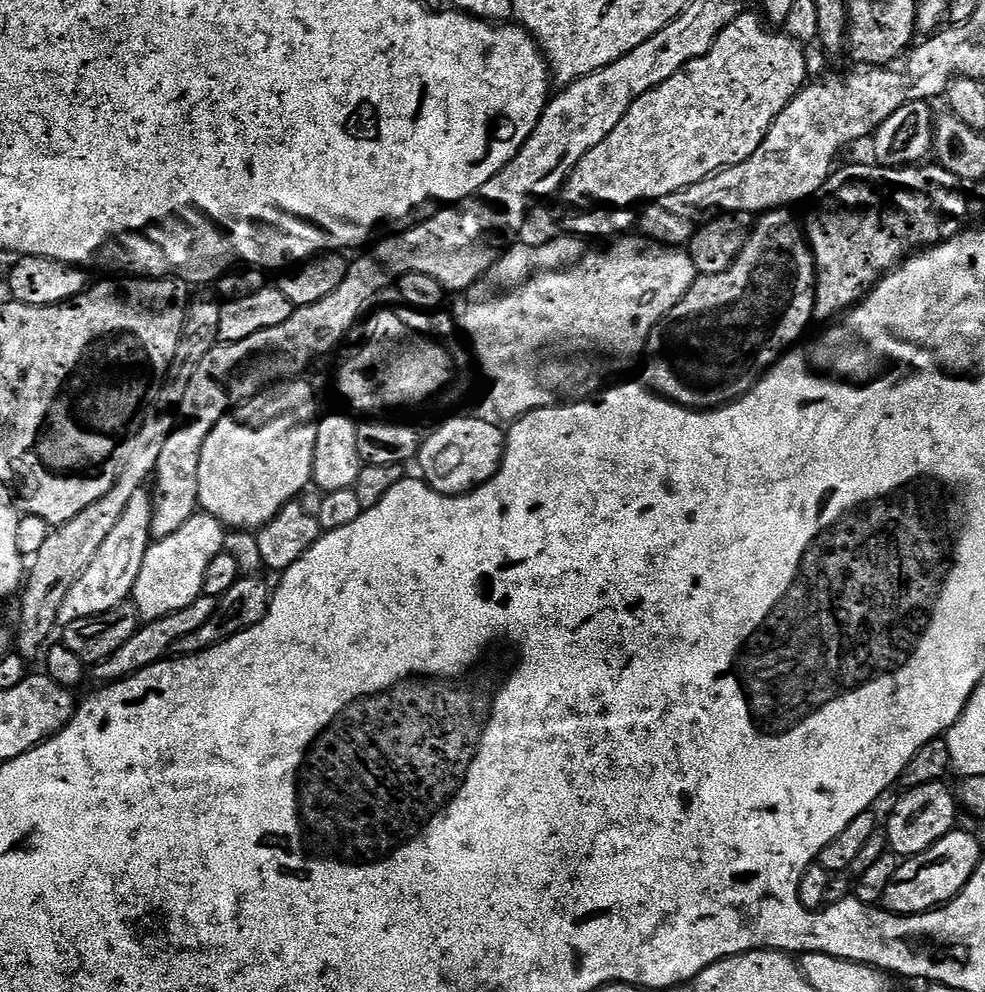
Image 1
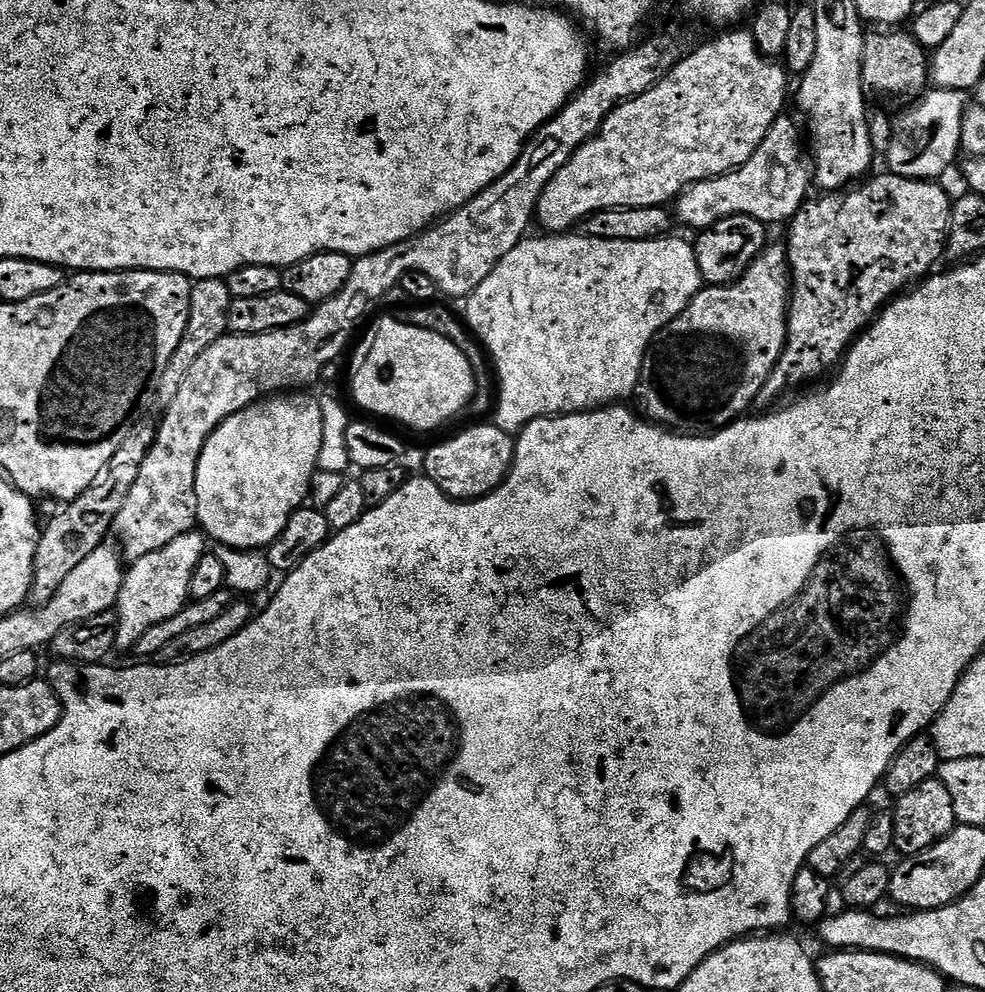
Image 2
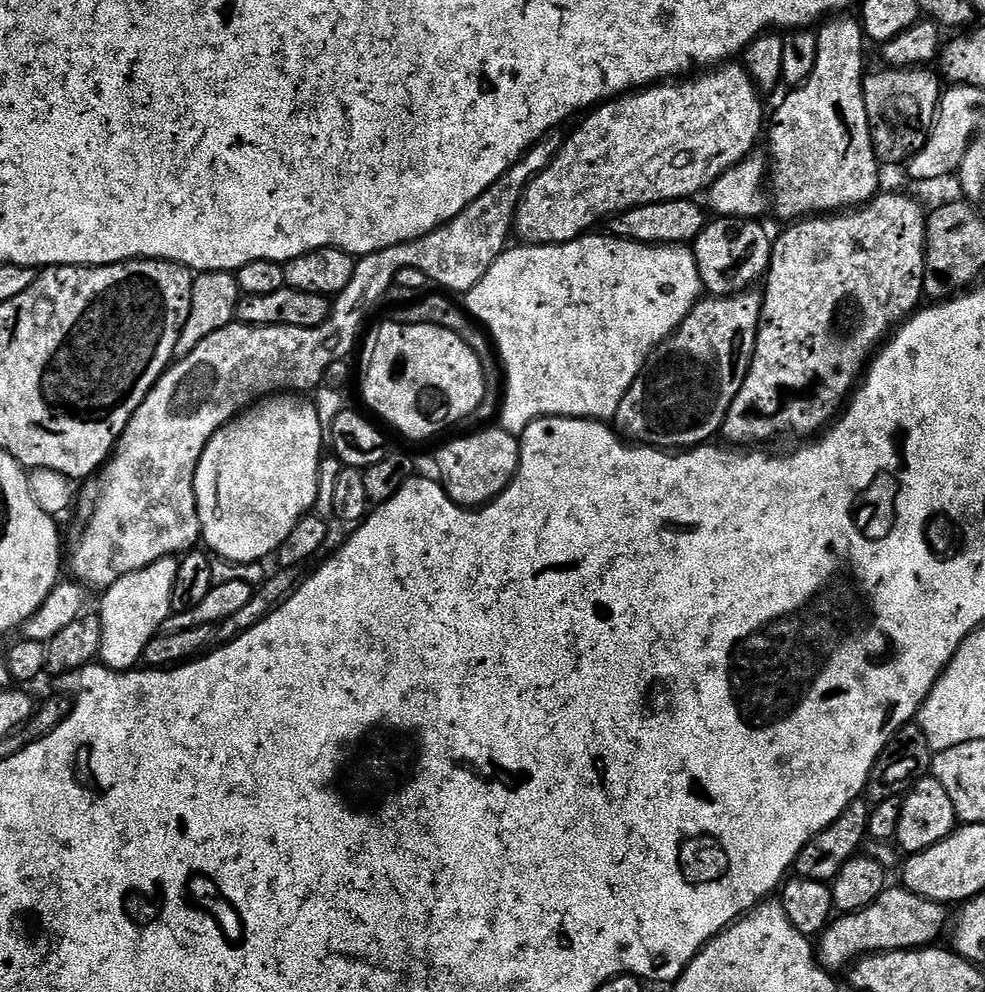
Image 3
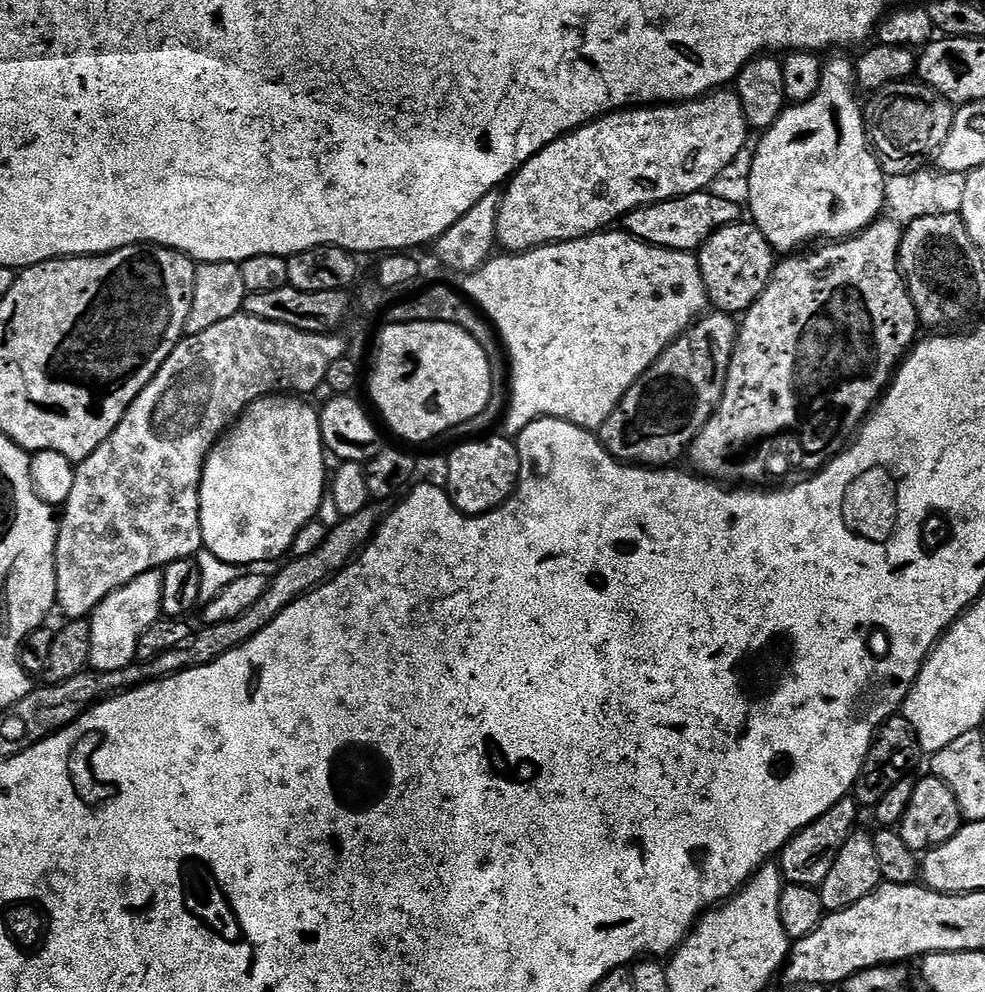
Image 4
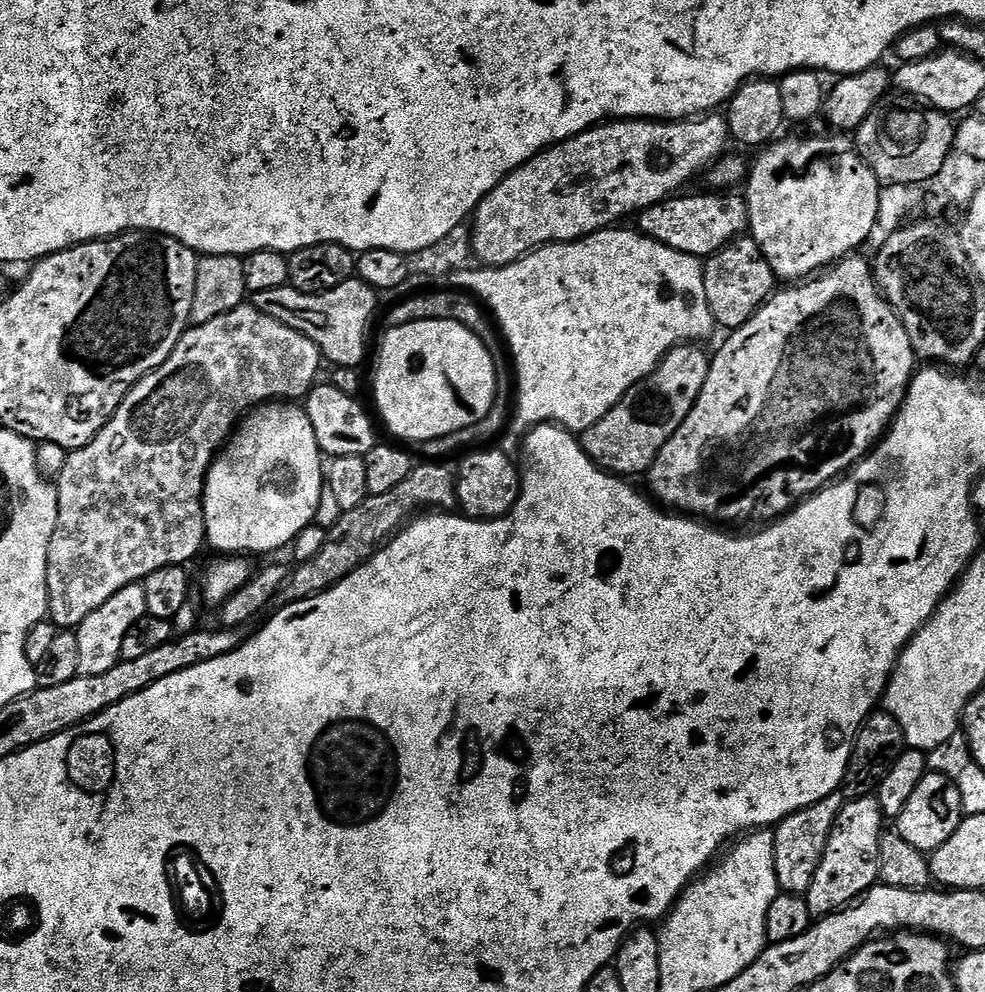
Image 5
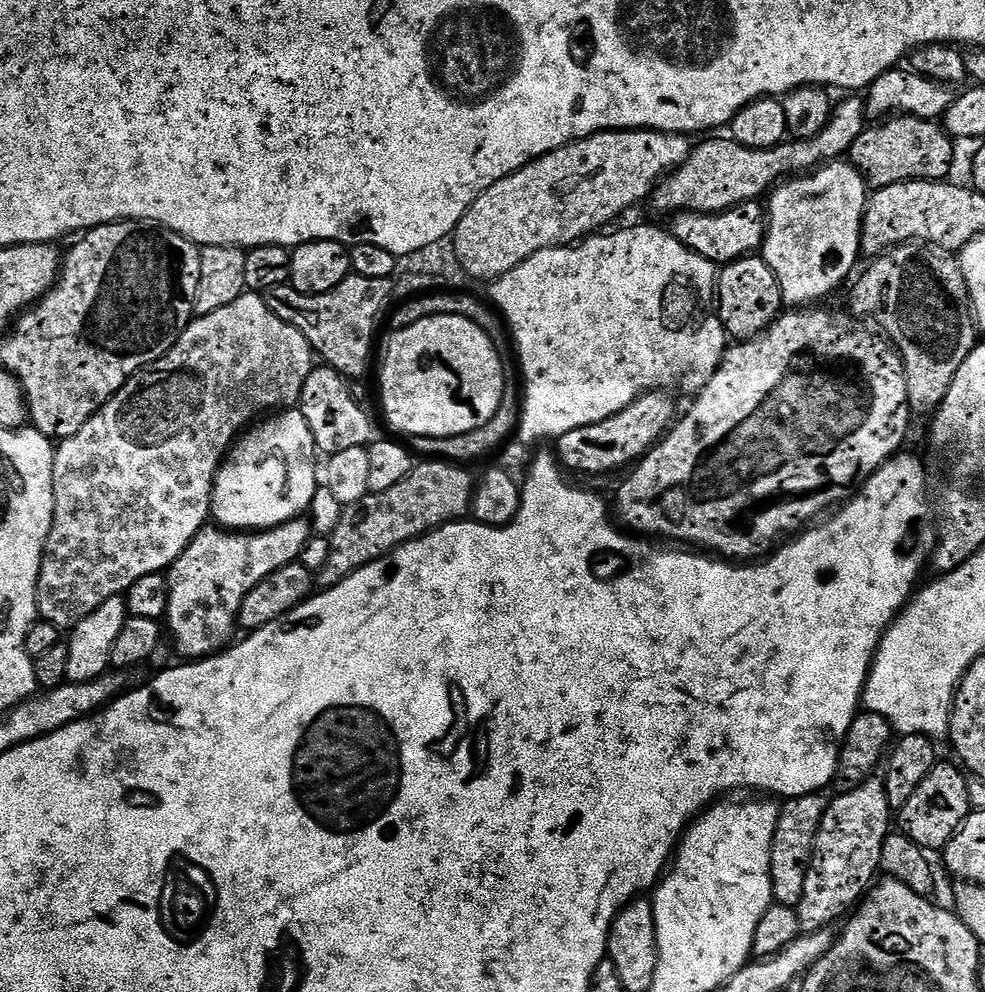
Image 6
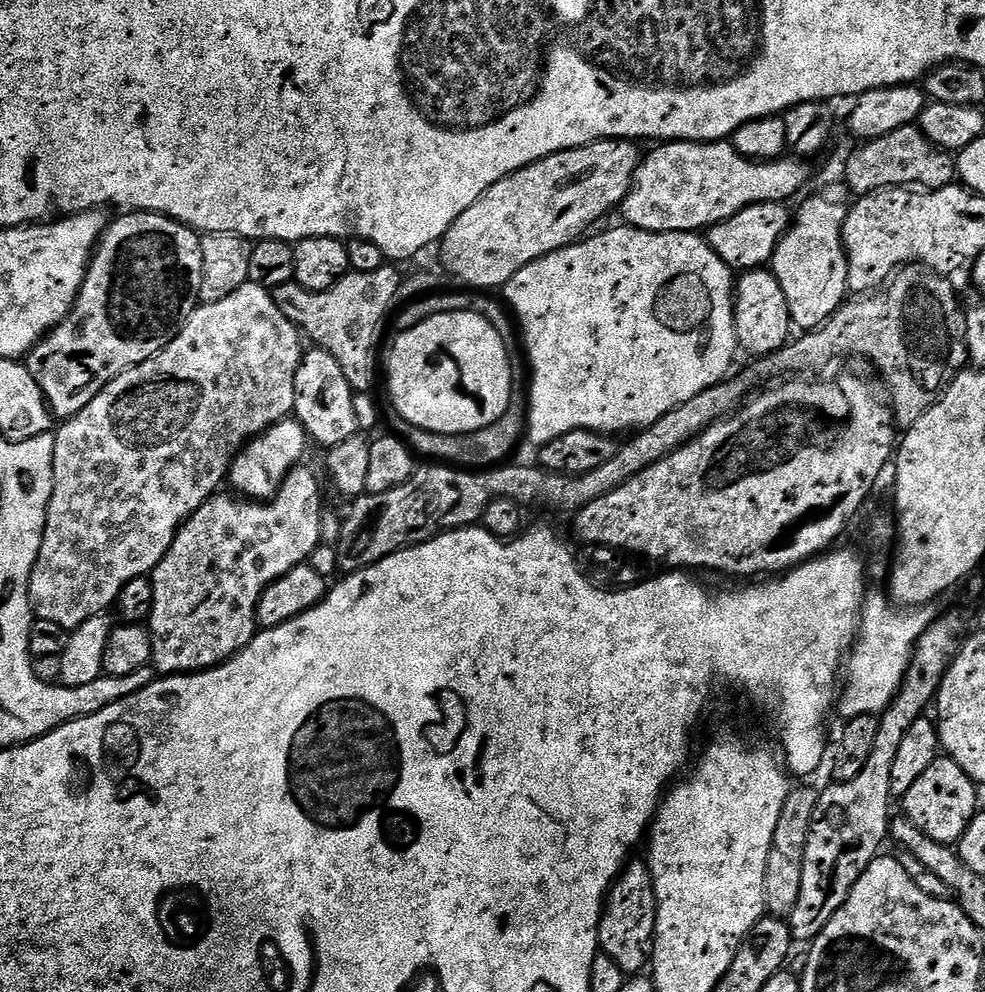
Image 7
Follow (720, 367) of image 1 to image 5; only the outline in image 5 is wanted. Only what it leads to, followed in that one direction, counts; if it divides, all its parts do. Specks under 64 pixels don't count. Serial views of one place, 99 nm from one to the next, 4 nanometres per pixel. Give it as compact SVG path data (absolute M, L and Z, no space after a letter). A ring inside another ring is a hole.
M685 342L670 349L645 380L639 380L601 420L594 422L594 426L579 433L580 445L599 468L621 478L633 478L632 476L638 475L639 472L640 475L647 473L648 469L656 463L662 448L670 442L670 438L674 438L674 434L684 425L686 418L694 410L698 396L702 394L702 386L706 386L712 361L709 353L704 353L700 348L703 347L699 343Z

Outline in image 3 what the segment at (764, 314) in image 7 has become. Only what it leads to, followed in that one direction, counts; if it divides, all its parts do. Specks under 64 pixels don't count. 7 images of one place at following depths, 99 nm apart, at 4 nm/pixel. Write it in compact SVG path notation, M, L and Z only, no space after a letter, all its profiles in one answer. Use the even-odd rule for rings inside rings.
M726 216L713 221L713 224L712 221L705 223L691 245L703 291L712 296L737 296L739 292L759 285L772 261L773 237L768 236L759 219L743 220L737 216Z

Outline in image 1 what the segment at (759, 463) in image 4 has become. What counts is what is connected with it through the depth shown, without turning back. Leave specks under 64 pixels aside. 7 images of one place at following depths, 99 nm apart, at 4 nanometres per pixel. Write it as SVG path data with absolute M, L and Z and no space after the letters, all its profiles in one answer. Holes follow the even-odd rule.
M875 162L837 167L831 178L816 193L808 220L806 216L808 244L816 259L815 319L831 321L847 313L876 287L881 278L917 250L932 248L965 231L968 196L964 188L965 185L958 177L935 162L899 168L888 168L885 164Z

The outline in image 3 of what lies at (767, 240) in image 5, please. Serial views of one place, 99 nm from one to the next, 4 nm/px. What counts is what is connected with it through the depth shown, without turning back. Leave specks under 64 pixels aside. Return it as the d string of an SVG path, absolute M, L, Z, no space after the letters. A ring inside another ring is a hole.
M836 14L825 19L818 28L818 62L814 62L814 74L810 74L808 81L801 88L791 89L788 97L776 108L776 113L771 113L770 124L773 124L772 133L768 136L767 155L770 157L770 204L784 222L795 222L805 218L811 218L817 214L836 214L841 210L852 210L857 206L863 206L877 195L880 184L881 161L876 155L876 148L872 144L872 131L868 125L868 115L866 114L866 102L864 101L864 78L866 67L864 68L864 44L866 37L861 21L852 14Z

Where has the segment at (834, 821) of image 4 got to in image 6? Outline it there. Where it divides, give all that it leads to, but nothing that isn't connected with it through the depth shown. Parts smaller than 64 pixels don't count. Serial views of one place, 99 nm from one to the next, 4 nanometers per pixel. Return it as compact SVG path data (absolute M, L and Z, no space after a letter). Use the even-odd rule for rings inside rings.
M825 790L793 796L783 801L770 850L770 878L775 903L796 909L802 902L802 886L806 886L808 863L812 860L816 835L832 798L833 793Z

